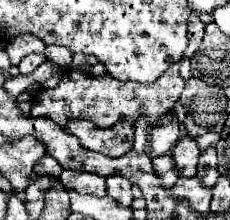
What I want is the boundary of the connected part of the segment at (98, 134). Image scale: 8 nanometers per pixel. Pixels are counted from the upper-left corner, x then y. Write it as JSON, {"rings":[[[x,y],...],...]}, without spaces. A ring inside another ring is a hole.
{"rings":[[[77,119],[77,121],[69,121],[63,129],[75,135],[85,149],[99,151],[109,157],[121,157],[133,149],[135,131],[133,125],[129,125],[127,121],[121,121],[109,129],[101,129],[91,121]]]}

